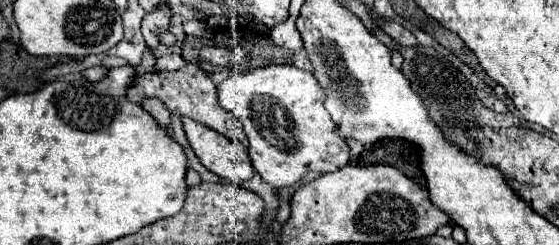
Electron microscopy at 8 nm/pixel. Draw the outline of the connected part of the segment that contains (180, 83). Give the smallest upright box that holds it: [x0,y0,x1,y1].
[127,57,247,145]

